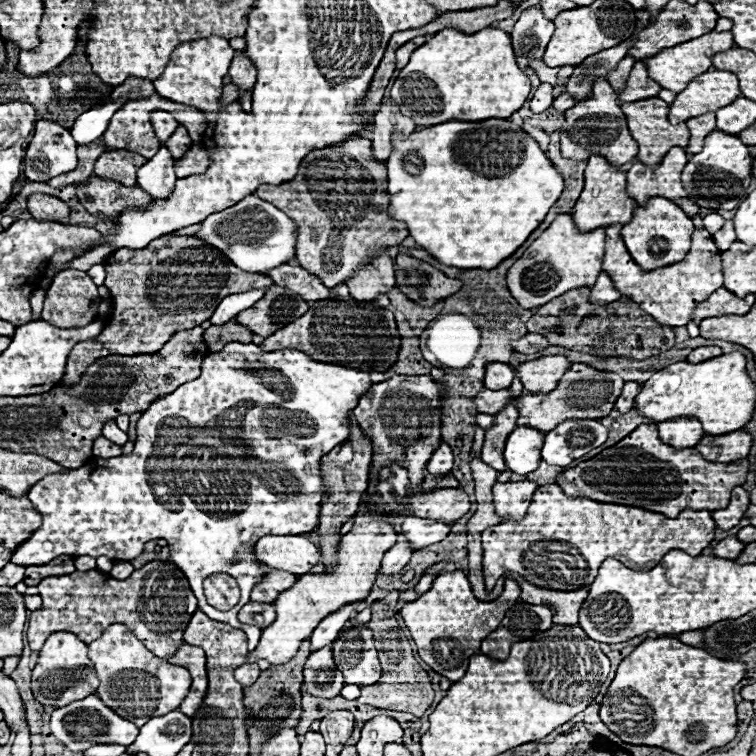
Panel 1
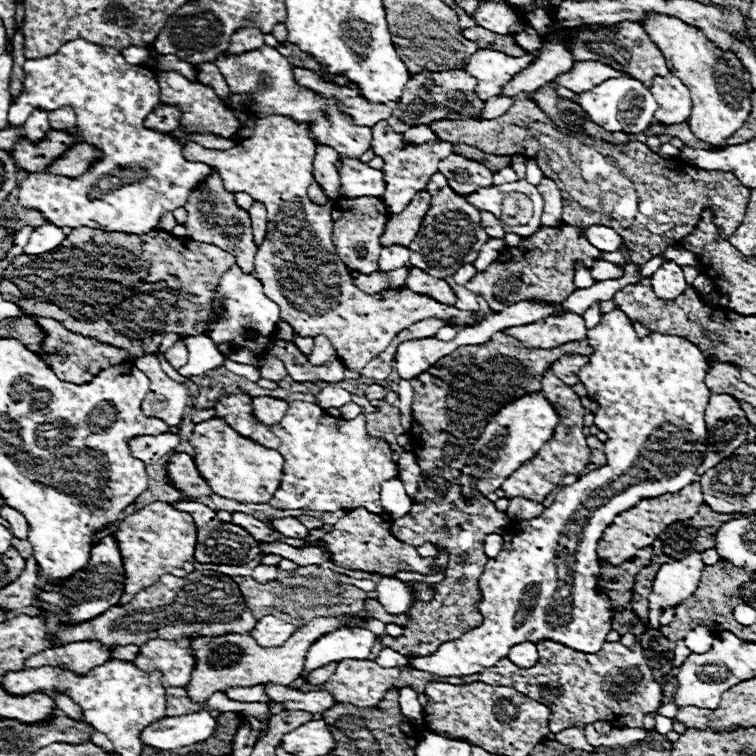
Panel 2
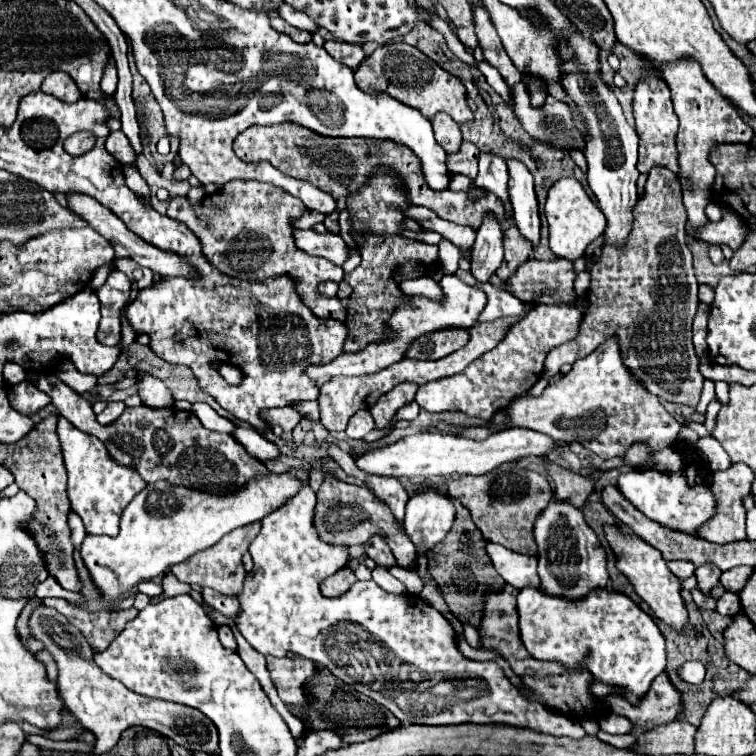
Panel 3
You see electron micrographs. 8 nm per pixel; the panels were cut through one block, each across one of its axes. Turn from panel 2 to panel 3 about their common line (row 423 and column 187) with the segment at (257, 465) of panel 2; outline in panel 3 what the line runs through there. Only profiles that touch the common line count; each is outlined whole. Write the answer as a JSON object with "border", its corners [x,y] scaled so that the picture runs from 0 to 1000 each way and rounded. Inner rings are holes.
{"border":[[[310,238],[294,251],[270,259],[267,267],[251,270],[246,262],[228,262],[222,270],[222,286],[243,294],[267,320],[267,333],[275,347],[294,362],[312,365],[320,370],[347,370],[354,365],[381,362],[392,372],[392,386],[413,407],[418,418],[442,421],[455,426],[459,410],[447,393],[431,393],[421,386],[421,373],[439,370],[452,373],[452,354],[418,339],[407,339],[392,328],[386,317],[389,291],[402,280],[402,270],[381,254],[347,241]]]}

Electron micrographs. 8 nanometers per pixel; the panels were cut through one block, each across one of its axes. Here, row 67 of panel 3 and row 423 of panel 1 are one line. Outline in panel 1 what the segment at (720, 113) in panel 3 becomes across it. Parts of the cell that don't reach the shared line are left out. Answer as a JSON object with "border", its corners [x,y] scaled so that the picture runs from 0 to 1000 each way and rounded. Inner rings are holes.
{"border":[[[897,553],[894,558],[873,558],[870,569],[873,569],[873,582],[894,595],[915,593],[931,577],[931,569],[926,569],[926,558],[921,558],[918,553],[913,556]]]}

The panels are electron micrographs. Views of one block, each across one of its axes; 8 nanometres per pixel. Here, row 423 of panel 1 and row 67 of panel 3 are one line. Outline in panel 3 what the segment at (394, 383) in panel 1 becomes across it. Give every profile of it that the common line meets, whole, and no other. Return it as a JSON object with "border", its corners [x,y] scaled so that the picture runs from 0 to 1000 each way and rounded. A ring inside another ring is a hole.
{"border":[[[508,58],[495,66],[495,71],[481,77],[481,85],[468,95],[471,111],[484,122],[511,122],[519,130],[556,146],[558,153],[571,156],[577,148],[595,151],[606,164],[622,164],[627,148],[616,138],[616,116],[608,103],[587,95],[553,63],[540,58]]]}

